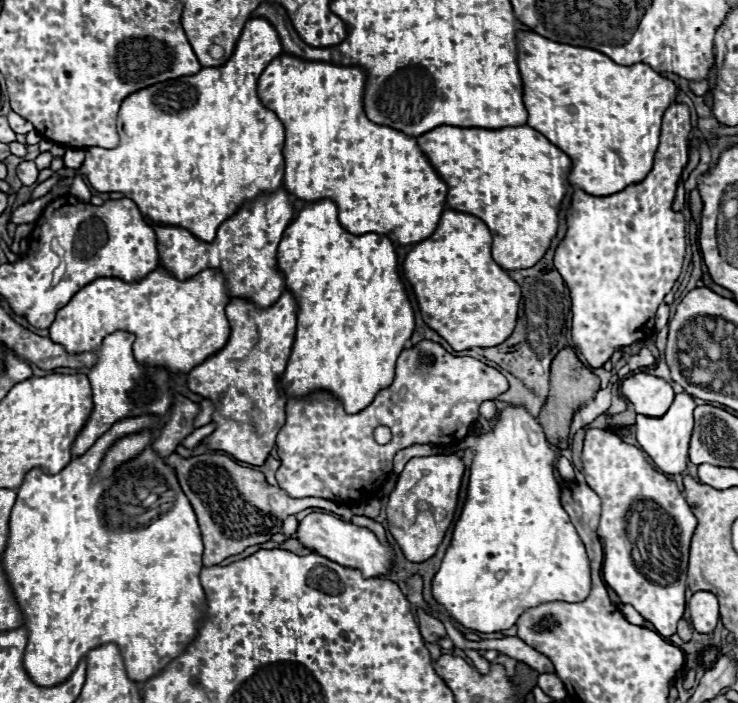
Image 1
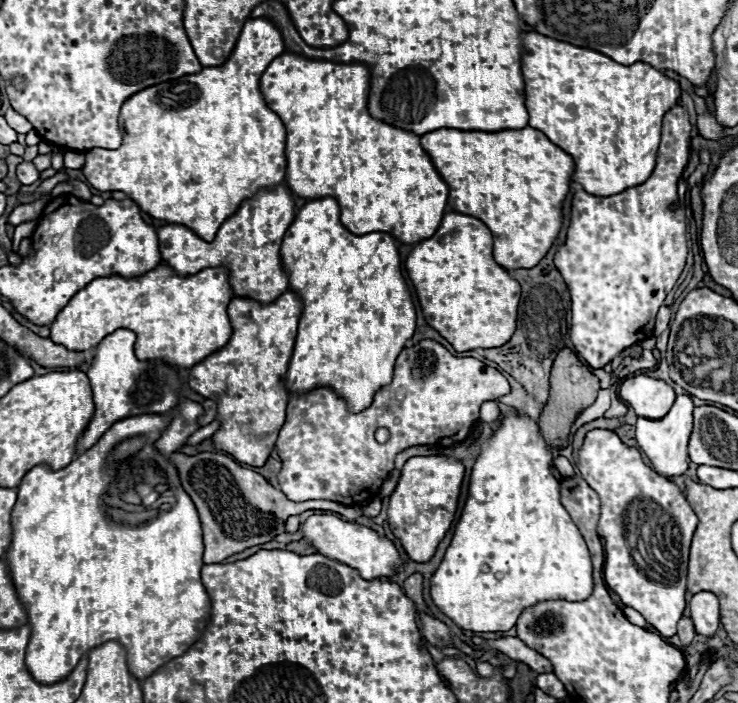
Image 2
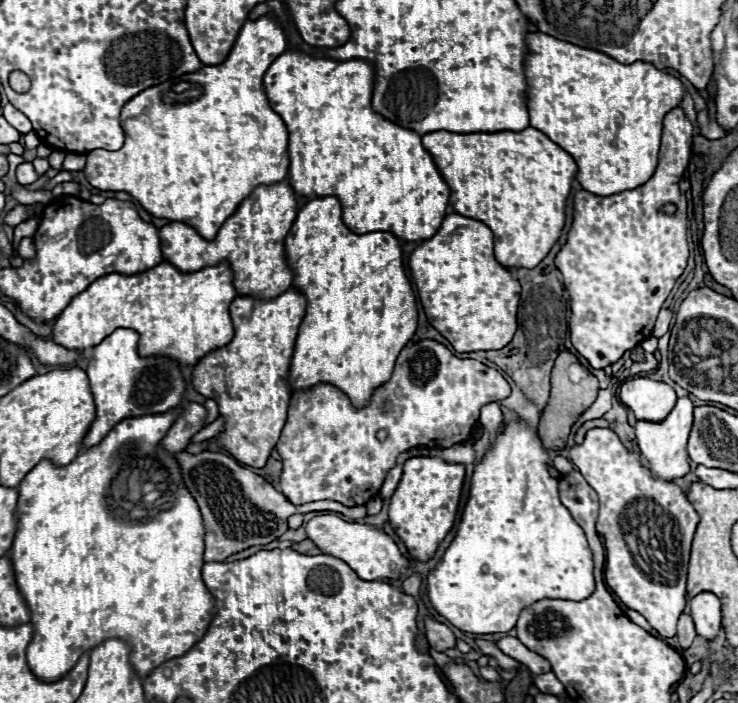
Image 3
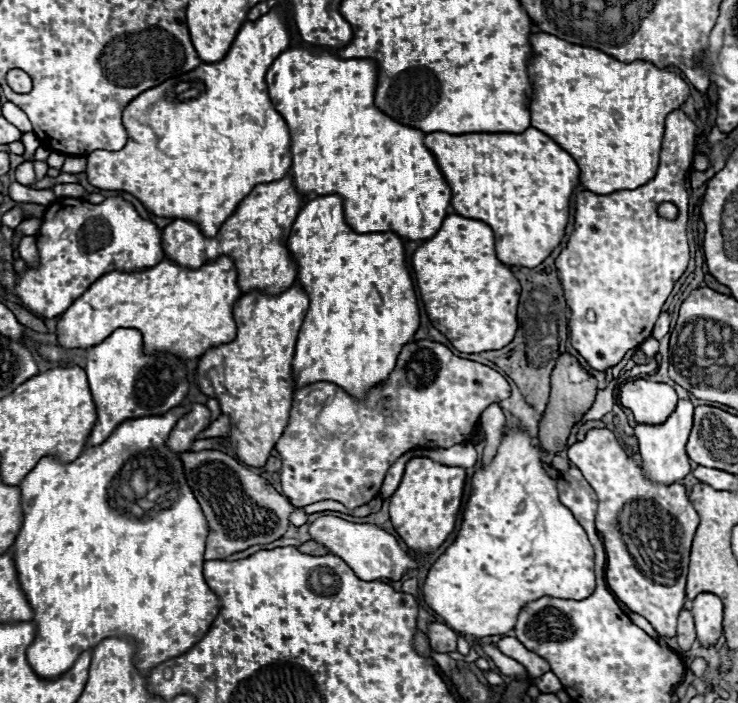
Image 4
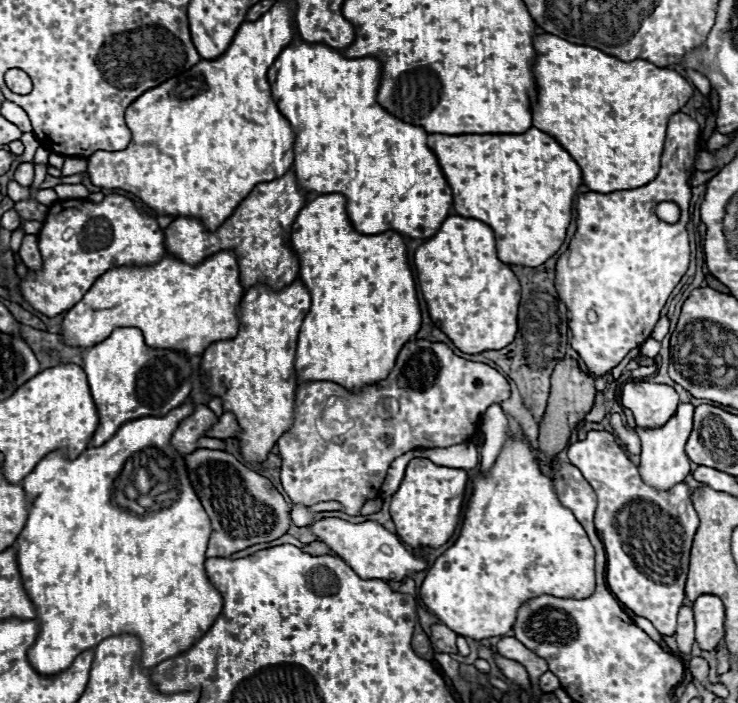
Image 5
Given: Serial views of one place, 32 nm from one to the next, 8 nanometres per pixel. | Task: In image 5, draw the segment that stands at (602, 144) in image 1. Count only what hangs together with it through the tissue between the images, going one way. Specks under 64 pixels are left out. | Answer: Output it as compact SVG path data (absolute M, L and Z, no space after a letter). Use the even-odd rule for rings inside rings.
M552 34L534 36L536 60L532 76L536 80L538 102L532 106L532 126L554 136L562 148L578 162L582 184L592 192L610 194L648 184L658 176L660 154L666 138L668 118L692 96L690 84L674 70L658 68L646 60L622 62L598 48L570 44Z

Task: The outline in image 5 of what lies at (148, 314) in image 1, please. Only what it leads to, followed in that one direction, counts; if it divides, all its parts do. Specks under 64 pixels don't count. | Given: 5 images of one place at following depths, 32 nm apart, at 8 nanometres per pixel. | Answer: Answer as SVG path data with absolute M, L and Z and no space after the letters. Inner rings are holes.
M218 252L204 260L198 266L182 264L172 256L164 256L154 266L134 266L134 268L112 268L104 272L92 288L76 302L70 310L66 310L64 320L60 324L60 336L66 346L94 346L102 342L116 326L134 326L144 334L144 342L148 348L170 348L182 352L186 356L202 354L210 344L220 340L232 340L238 334L238 304L244 296L244 288L240 286L238 260L234 252Z

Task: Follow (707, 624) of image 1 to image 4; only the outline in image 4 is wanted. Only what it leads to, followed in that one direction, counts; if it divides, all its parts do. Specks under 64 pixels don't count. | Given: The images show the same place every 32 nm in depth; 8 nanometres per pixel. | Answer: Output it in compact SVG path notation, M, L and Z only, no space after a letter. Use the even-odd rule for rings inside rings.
M702 592L692 600L692 616L696 620L696 634L704 644L714 644L722 634L722 606L720 598Z

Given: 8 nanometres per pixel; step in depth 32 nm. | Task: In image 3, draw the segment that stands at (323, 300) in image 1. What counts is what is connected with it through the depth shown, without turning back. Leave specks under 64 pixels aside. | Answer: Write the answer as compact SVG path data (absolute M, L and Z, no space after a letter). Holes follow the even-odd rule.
M324 196L300 208L284 238L284 254L288 268L294 272L292 286L306 298L306 314L298 330L288 372L290 390L296 392L312 388L314 384L334 384L350 398L354 408L364 408L372 392L390 380L398 352L414 336L418 326L416 300L404 272L398 238L390 232L350 232L342 222L340 200L336 196Z

